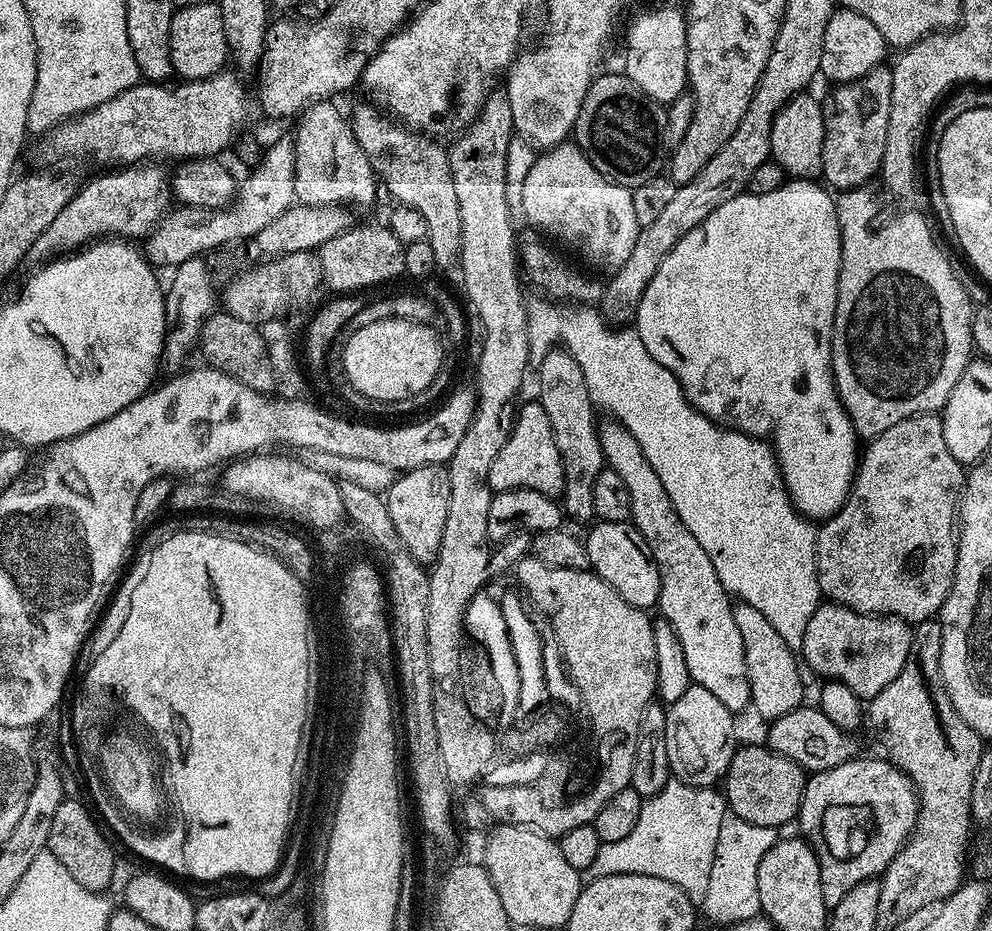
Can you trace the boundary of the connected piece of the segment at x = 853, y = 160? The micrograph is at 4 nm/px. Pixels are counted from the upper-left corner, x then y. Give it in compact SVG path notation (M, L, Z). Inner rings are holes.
M881 66L876 68L870 74L866 74L862 78L858 78L849 84L835 85L828 96L828 101L823 101L824 109L824 141L822 142L822 170L824 171L822 180L829 189L847 190L849 188L862 188L869 183L871 176L875 177L880 170L880 164L884 161L886 154L886 126L890 126L890 90L892 89L892 73L887 67Z

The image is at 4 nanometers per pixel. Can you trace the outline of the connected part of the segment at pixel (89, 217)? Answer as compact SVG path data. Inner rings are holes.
M141 162L119 170L108 170L105 176L96 176L88 185L58 210L58 218L38 234L34 246L30 246L27 263L40 266L61 254L72 254L101 239L147 237L150 229L159 224L169 211L170 176L156 162Z

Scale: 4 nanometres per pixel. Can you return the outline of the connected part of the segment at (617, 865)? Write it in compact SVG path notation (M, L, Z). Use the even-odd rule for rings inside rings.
M673 778L658 794L645 799L638 823L626 838L601 844L594 862L582 873L583 883L618 874L666 878L666 882L674 882L683 890L692 904L700 906L709 889L715 846L725 815L726 801L715 787L699 788Z

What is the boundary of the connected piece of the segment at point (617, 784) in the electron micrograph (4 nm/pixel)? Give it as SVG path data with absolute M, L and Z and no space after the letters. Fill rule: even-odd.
M610 766L605 770L604 777L601 778L596 792L592 792L592 796L588 796L588 800L583 800L582 803L576 804L573 808L563 808L562 810L544 808L536 801L535 791L528 789L527 792L524 788L496 788L493 792L483 793L482 799L486 809L492 812L493 821L530 826L544 836L559 838L570 830L575 830L578 826L592 824L598 810L602 810L602 806L606 806L606 802L610 802L610 798L614 798L614 794L618 794L618 790L629 787L631 782L631 767L616 768L616 766Z

